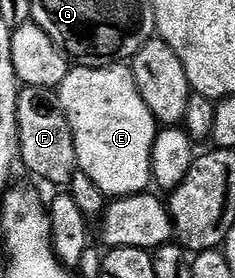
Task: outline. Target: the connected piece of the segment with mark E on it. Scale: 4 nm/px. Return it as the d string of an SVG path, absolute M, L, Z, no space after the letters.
M73 66L58 88L76 146L76 166L112 199L143 195L153 182L152 150L158 124L150 113L131 66Z

